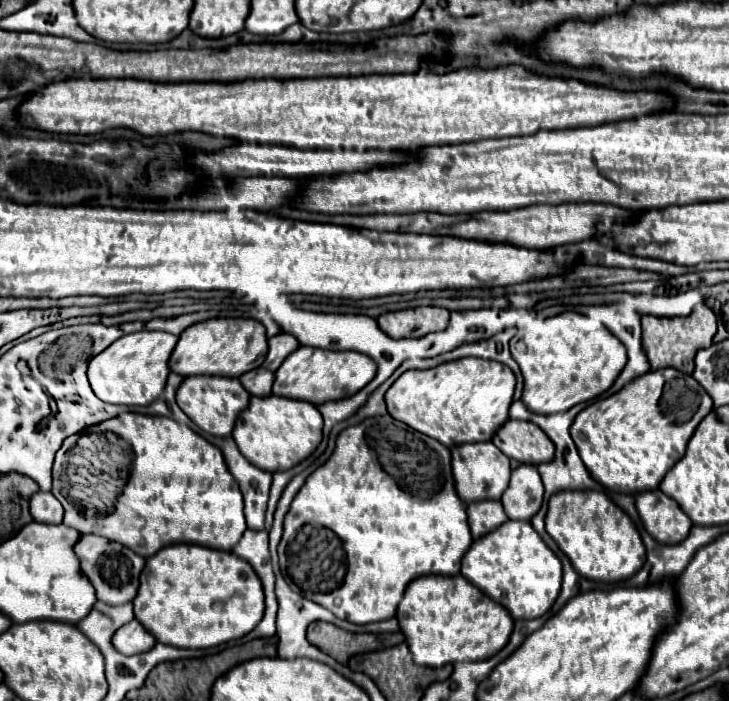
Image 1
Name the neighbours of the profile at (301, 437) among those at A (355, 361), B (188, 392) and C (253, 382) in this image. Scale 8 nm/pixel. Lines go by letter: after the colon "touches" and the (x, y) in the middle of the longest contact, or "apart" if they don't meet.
A: touches (294, 398)
B: touches (239, 414)
C: touches (261, 396)

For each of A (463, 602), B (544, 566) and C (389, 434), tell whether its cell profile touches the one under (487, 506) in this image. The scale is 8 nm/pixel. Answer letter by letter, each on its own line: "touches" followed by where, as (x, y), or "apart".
A: apart
B: touches (490, 531)
C: touches (467, 522)

